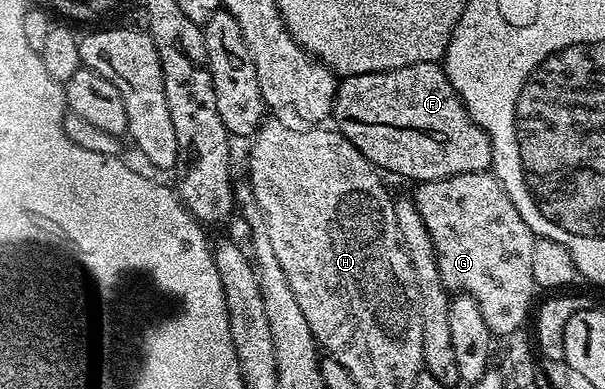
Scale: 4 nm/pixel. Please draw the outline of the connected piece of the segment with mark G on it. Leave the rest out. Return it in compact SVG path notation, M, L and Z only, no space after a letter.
M489 171L459 173L445 180L418 183L415 190L417 192L412 192L411 198L419 209L419 217L423 217L423 225L427 225L427 233L431 233L433 248L437 250L439 277L446 291L466 291L470 295L468 298L479 305L479 318L487 321L487 329L494 336L508 337L522 330L526 326L525 318L528 315L530 318L534 306L531 249L535 236L527 221L519 217L519 209L511 205L511 197L507 197L496 175Z

